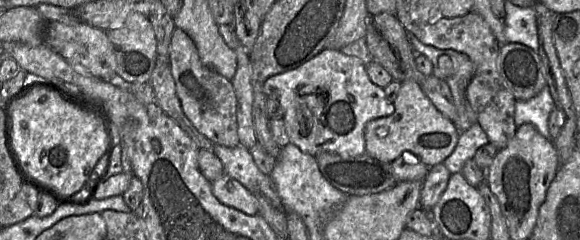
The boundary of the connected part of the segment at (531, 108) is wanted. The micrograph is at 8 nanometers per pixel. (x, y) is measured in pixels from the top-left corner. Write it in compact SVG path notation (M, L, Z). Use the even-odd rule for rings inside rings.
M547 85L536 96L529 100L516 100L515 124L532 124L541 135L550 140L548 119L555 103Z

